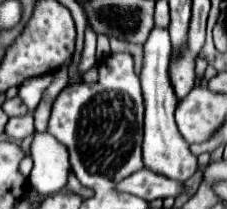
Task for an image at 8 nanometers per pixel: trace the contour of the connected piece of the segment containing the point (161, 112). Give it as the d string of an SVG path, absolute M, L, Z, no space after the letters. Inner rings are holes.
M155 27L145 43L145 59L143 59L143 69L141 69L141 87L143 87L143 99L145 99L143 161L147 169L185 183L197 171L197 157L189 151L189 143L181 137L175 125L173 113L177 107L177 99L169 83L169 57L171 57L169 33L167 29Z

